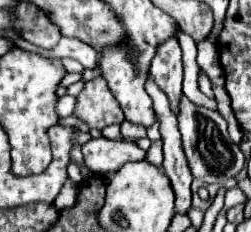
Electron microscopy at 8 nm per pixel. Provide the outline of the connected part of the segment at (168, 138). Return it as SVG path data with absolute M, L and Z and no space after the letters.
M148 78L146 82L146 92L150 94L152 102L154 102L154 112L160 120L160 134L162 134L162 142L164 142L164 162L162 168L166 172L166 176L172 182L174 194L176 194L176 212L178 214L188 214L192 208L192 174L180 144L180 132L176 128L176 118L172 116L170 108L168 108L168 98L158 92L156 84L152 84L152 78Z

